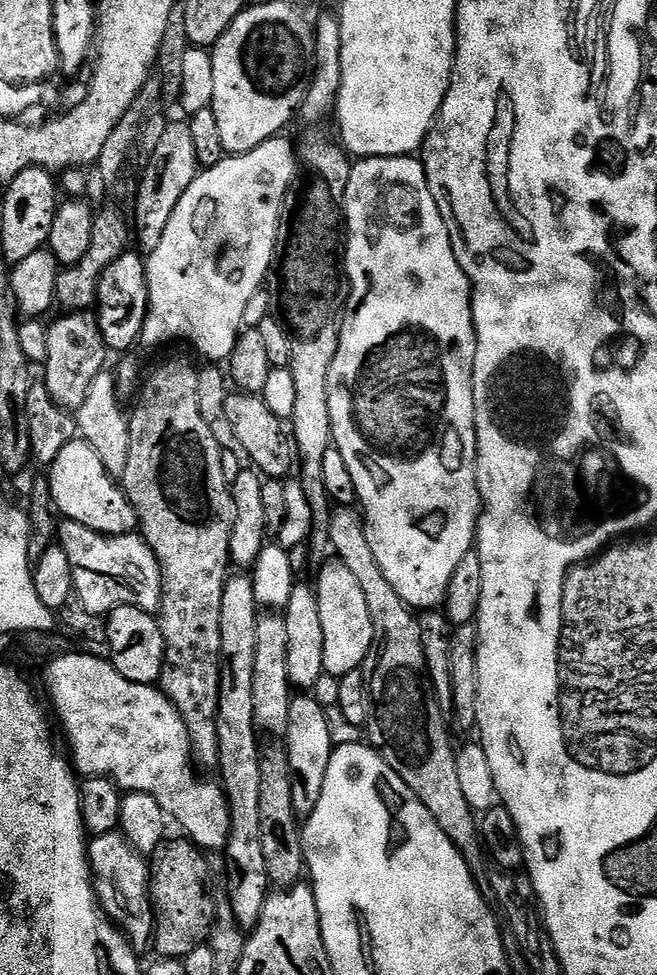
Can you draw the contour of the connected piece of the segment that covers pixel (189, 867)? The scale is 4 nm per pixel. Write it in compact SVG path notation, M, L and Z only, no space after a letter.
M165 838L150 854L148 900L154 921L155 955L160 958L186 958L190 950L211 937L216 913L213 893L208 893L208 860L191 839Z

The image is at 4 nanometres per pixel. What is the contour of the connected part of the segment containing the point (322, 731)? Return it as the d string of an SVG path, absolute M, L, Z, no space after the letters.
M312 694L293 695L289 706L286 753L292 780L293 810L298 814L307 814L314 810L316 800L320 797L320 787L334 751L332 728L328 725L323 706Z

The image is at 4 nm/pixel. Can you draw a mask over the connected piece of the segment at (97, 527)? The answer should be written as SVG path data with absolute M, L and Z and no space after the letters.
M71 440L62 446L62 454L54 458L46 477L55 511L65 520L73 520L103 536L122 536L137 531L136 511L124 494L124 489L114 481L113 473L102 466L102 460L85 440Z

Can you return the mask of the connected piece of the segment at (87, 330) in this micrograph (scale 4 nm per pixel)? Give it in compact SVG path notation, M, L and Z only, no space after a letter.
M85 310L60 314L46 329L46 358L42 361L42 382L48 387L56 404L69 410L78 409L82 406L90 382L105 367L106 349L100 327L96 324L95 315Z

